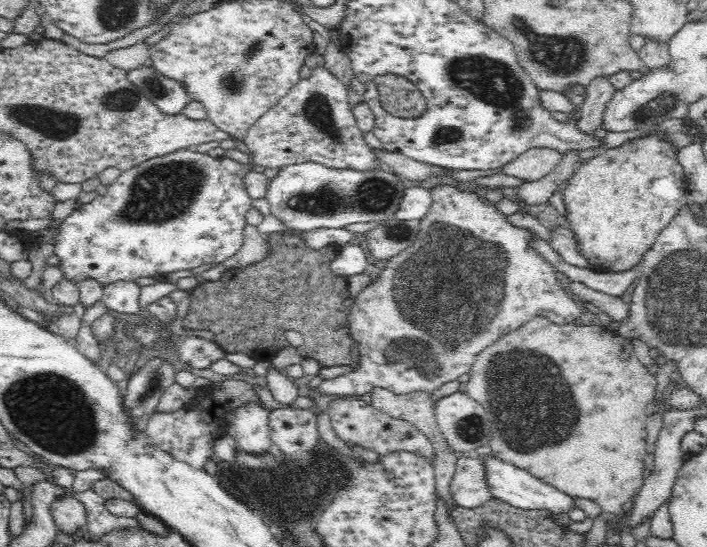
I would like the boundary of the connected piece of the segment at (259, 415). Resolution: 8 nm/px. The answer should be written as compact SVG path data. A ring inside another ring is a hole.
M244 405L227 413L227 433L234 438L237 449L247 454L264 455L273 444L268 437L268 411L262 405Z

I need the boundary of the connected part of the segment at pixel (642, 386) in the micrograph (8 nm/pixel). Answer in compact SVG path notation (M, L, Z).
M533 318L528 324L524 324L522 328L512 330L510 334L502 336L492 346L487 345L486 347L482 346L482 348L479 348L478 352L472 356L468 376L464 376L464 379L460 383L462 384L462 392L480 403L484 407L484 410L494 416L492 422L494 426L492 426L489 445L493 450L494 456L498 459L530 472L530 474L539 478L540 481L553 486L559 491L565 492L571 497L592 500L596 504L600 504L604 511L613 513L619 518L624 514L624 510L630 509L634 498L636 498L636 494L638 494L638 490L640 490L642 478L649 471L649 468L652 467L650 465L651 458L646 462L646 457L651 457L647 452L645 443L648 437L646 422L649 417L646 415L646 408L650 406L650 403L652 403L652 400L656 396L657 378L652 376L646 366L640 363L636 355L634 355L633 345L628 338L622 338L620 334L611 334L606 328L596 325L583 326L583 324L576 323L569 326L557 326L556 324L552 324L548 318Z

